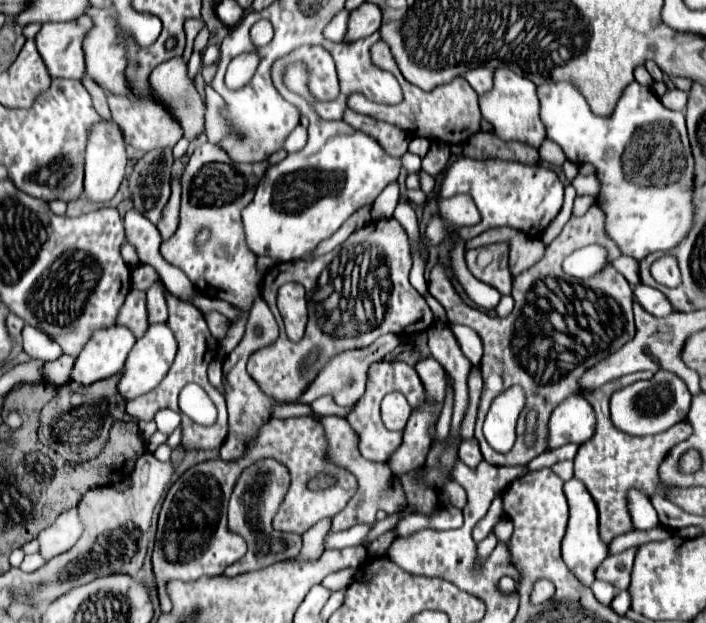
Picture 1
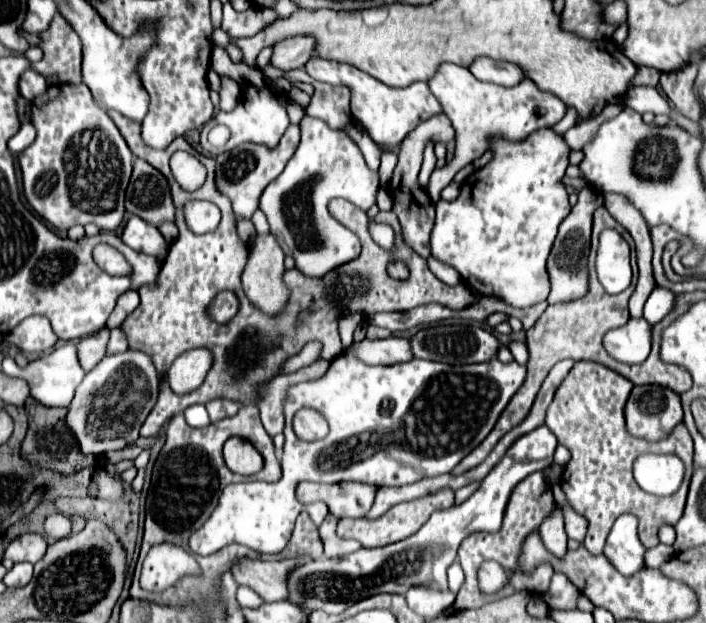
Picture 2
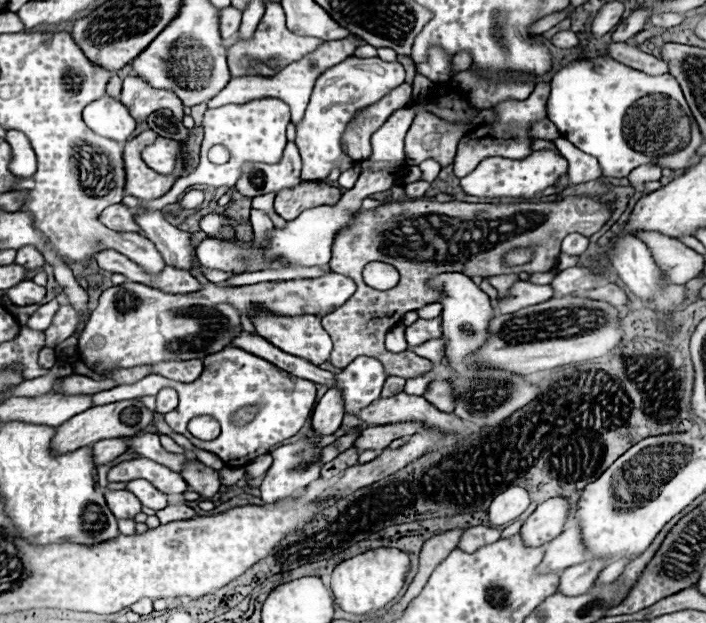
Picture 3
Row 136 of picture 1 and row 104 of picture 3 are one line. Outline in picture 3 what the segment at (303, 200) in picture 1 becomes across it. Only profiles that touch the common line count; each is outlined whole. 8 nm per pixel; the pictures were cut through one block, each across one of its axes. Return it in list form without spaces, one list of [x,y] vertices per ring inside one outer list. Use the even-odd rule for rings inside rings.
[[[350,56],[340,64],[322,72],[310,96],[304,118],[296,126],[296,146],[302,156],[302,180],[324,180],[334,168],[344,172],[356,164],[342,148],[342,134],[358,112],[384,98],[390,90],[404,84],[404,68],[400,62],[384,62],[380,58]]]

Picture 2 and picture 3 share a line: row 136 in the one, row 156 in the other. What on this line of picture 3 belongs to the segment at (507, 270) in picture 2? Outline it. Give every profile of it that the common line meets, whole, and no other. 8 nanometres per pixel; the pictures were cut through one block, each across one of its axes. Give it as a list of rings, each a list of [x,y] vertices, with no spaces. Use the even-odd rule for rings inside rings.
[[[536,150],[526,160],[510,160],[510,158],[486,158],[478,164],[470,176],[460,180],[460,186],[466,194],[484,196],[484,198],[534,198],[536,192],[558,184],[558,180],[568,172],[568,162],[558,154],[558,150]]]

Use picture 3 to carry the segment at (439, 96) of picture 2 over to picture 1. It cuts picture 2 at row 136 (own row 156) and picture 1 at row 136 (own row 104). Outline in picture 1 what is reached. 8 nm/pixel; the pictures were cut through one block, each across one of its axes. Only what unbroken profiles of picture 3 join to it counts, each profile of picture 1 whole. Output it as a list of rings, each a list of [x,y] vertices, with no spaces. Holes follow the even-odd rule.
[[[498,68],[496,70],[496,78],[494,78],[494,88],[482,96],[478,96],[480,100],[480,110],[486,122],[490,122],[494,126],[494,134],[502,140],[516,140],[522,144],[530,144],[532,148],[538,148],[544,138],[546,138],[546,128],[540,120],[540,104],[538,104],[538,96],[536,96],[536,86],[510,72],[508,68]]]

